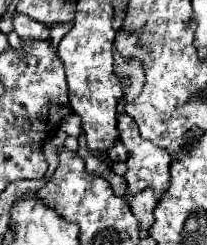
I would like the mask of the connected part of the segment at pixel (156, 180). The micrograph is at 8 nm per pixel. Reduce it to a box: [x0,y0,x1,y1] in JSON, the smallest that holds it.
[119,113,169,203]

